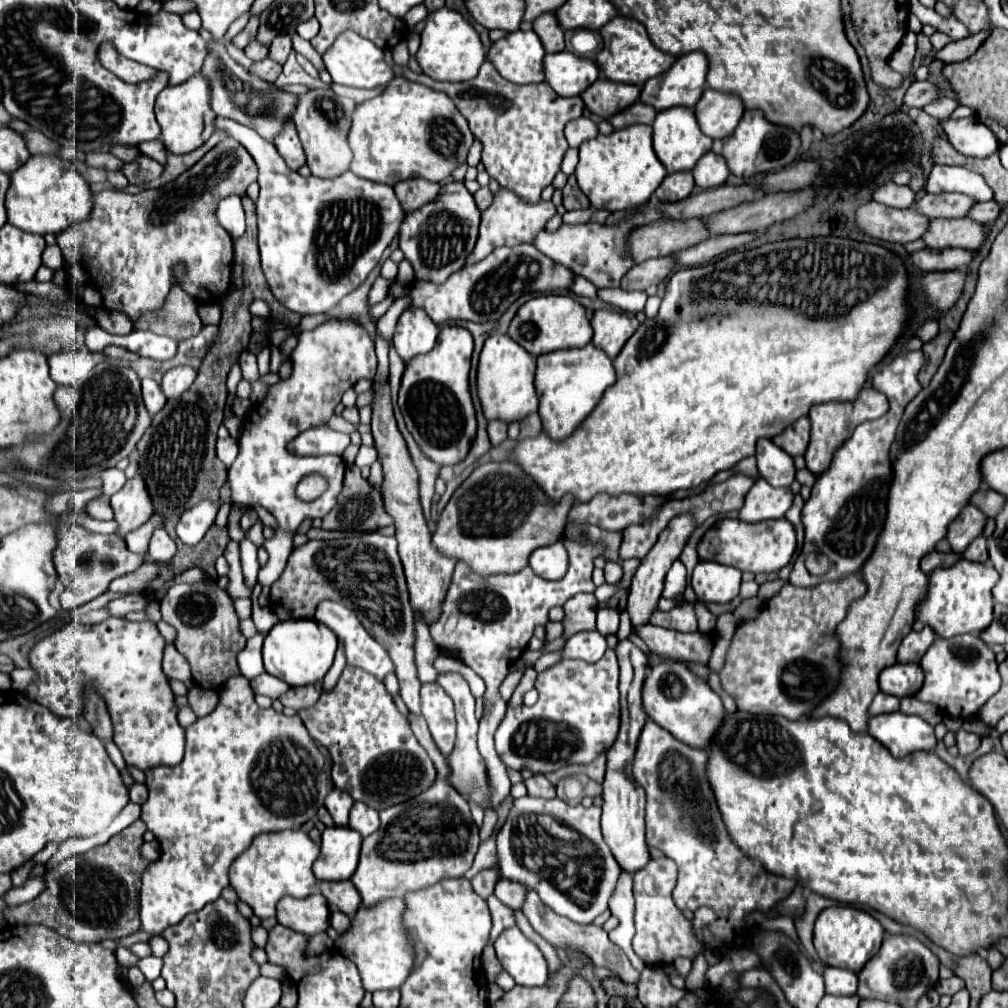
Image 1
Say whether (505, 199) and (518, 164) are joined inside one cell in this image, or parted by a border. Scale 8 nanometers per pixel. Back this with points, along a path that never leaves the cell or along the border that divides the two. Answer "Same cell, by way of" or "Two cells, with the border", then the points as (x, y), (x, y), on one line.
Two cells, with the border (501, 187), (517, 191), (529, 203), (536, 203), (541, 199)

